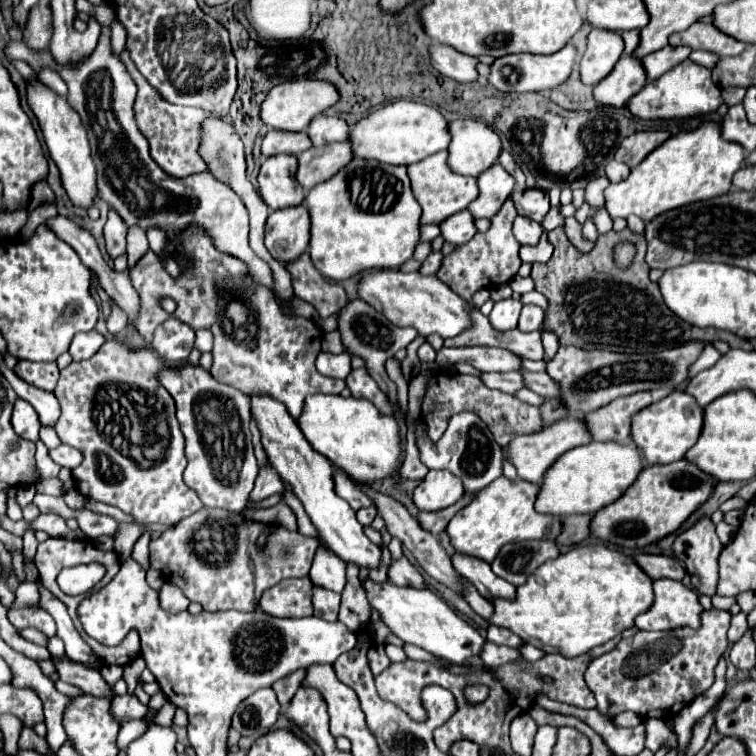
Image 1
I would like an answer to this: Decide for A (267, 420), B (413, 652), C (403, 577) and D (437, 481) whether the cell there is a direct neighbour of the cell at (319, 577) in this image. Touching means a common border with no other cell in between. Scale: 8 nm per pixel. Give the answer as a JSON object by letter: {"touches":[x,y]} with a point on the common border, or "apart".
{"A":{"touches":[337,555]},"B":"apart","C":"apart","D":"apart"}

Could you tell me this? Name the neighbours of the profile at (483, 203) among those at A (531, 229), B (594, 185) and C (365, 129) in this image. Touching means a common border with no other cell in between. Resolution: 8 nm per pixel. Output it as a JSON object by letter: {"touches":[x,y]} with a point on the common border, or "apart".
{"A":"apart","B":"apart","C":"apart"}

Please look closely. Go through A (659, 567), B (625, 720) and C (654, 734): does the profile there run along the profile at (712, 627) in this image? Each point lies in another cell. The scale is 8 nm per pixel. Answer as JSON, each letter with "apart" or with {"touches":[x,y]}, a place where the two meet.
{"A":"apart","B":{"touches":[628,710]},"C":{"touches":[655,718]}}

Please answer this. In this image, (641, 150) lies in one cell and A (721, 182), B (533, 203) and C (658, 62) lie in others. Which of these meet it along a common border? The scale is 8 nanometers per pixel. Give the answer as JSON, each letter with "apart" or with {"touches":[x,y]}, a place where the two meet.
{"A":{"touches":[651,152]},"B":"apart","C":"apart"}

